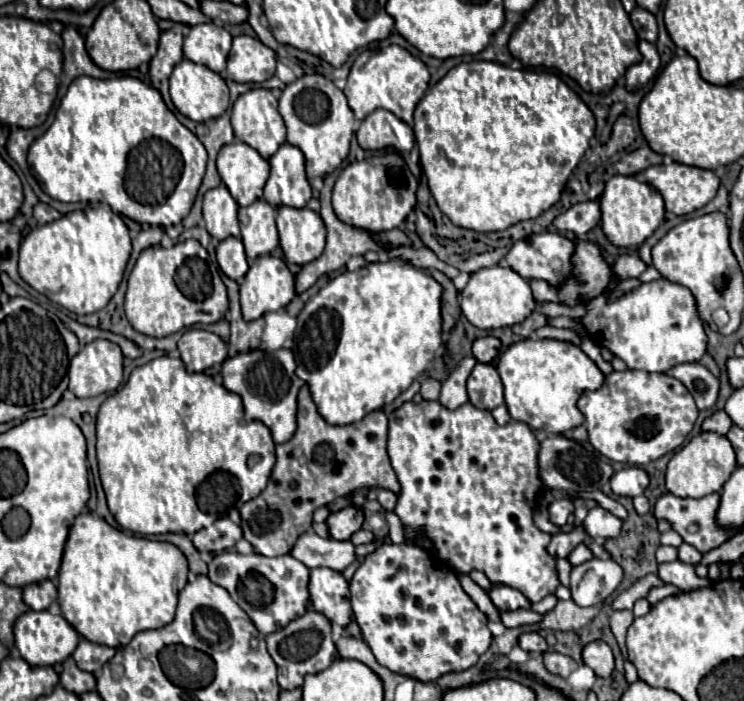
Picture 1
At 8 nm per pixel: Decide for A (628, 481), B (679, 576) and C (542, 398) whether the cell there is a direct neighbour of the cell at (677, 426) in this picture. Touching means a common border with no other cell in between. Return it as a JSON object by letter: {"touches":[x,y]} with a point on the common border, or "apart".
{"A":{"touches":[632,465]},"B":"apart","C":{"touches":[582,394]}}

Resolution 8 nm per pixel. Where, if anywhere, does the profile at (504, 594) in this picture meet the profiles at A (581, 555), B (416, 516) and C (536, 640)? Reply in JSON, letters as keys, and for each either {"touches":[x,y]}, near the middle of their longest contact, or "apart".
{"A":"apart","B":{"touches":[514,588]},"C":"apart"}

